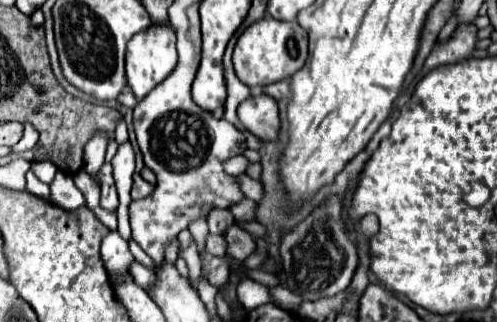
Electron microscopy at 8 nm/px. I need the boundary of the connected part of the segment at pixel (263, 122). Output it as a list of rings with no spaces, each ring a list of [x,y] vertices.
[[[260,94],[250,96],[240,104],[238,118],[242,126],[252,132],[260,140],[276,140],[280,130],[280,118],[278,118],[278,104],[272,96]]]

